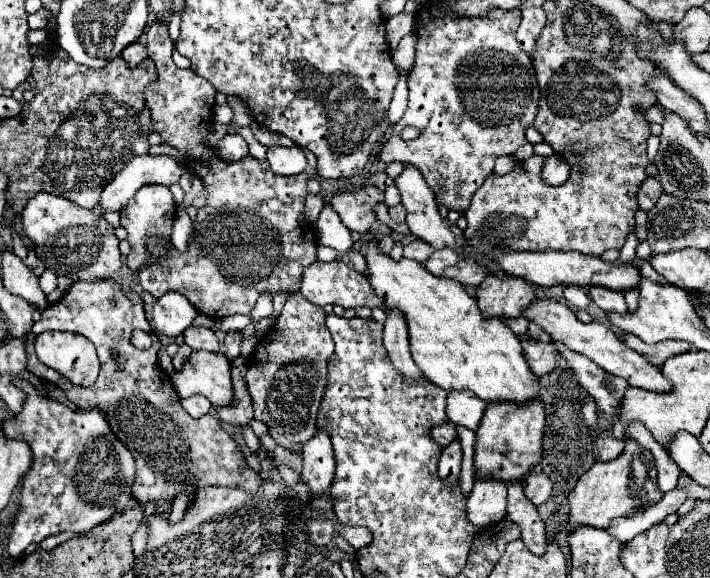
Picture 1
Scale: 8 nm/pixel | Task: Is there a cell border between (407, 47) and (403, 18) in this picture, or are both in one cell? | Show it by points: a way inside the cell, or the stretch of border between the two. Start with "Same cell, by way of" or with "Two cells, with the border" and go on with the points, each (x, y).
Two cells, with the border (391, 51), (395, 49), (395, 47), (397, 47), (397, 45), (401, 42), (401, 39), (405, 37), (406, 34), (415, 33)

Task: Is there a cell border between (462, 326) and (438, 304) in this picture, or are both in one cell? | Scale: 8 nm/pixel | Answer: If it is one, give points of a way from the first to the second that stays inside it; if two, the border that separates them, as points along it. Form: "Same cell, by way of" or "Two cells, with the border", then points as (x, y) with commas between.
Same cell, by way of (454, 316)

